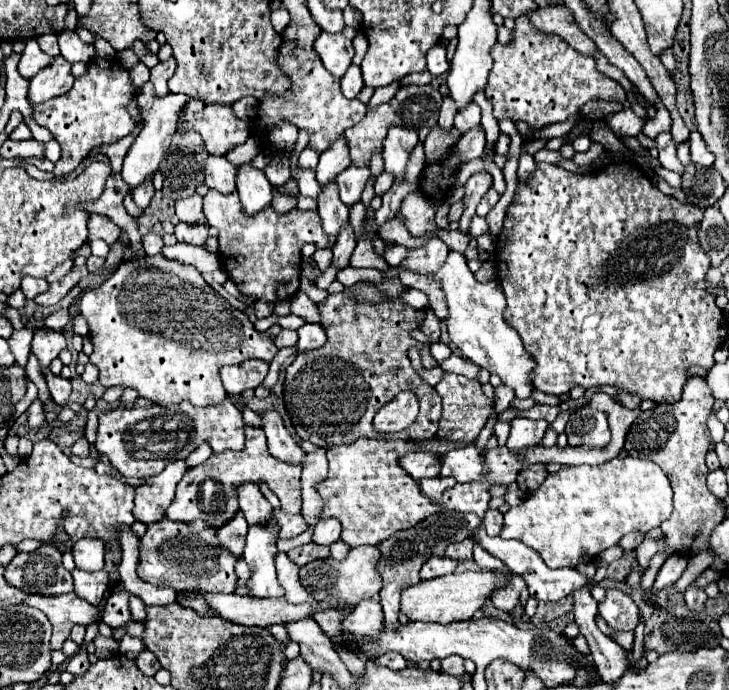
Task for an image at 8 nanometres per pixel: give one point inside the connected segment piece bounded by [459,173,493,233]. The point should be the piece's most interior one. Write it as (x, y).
(476, 187)

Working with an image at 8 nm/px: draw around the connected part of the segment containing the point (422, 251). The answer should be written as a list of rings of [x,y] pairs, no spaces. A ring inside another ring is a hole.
[[[429,237],[425,245],[421,245],[417,249],[409,249],[407,261],[403,261],[403,265],[399,265],[399,269],[429,275],[443,267],[447,253],[449,253],[449,247],[443,243],[443,239]]]

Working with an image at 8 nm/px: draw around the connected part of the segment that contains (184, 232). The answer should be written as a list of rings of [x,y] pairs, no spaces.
[[[177,223],[175,225],[175,237],[177,237],[177,241],[193,243],[193,245],[205,245],[207,231],[209,231],[207,223],[195,223],[195,225]]]

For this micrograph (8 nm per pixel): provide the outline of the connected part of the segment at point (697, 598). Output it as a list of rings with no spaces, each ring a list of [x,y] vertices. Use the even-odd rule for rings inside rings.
[[[689,585],[687,591],[685,591],[685,601],[687,601],[687,607],[691,611],[699,611],[705,607],[705,601],[707,601],[707,593],[705,589],[699,589],[695,585]]]

